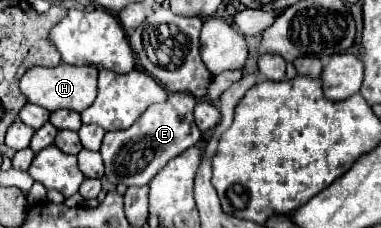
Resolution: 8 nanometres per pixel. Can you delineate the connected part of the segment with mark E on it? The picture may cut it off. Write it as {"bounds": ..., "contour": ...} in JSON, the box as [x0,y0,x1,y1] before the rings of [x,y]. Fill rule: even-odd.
{"bounds":[100,93,202,187],"contour":[[[170,93],[166,101],[154,103],[130,129],[112,131],[104,135],[100,153],[104,159],[104,177],[112,183],[124,183],[126,187],[142,187],[152,181],[152,177],[176,155],[194,147],[202,133],[196,131],[192,109],[196,99],[188,93]]]}

